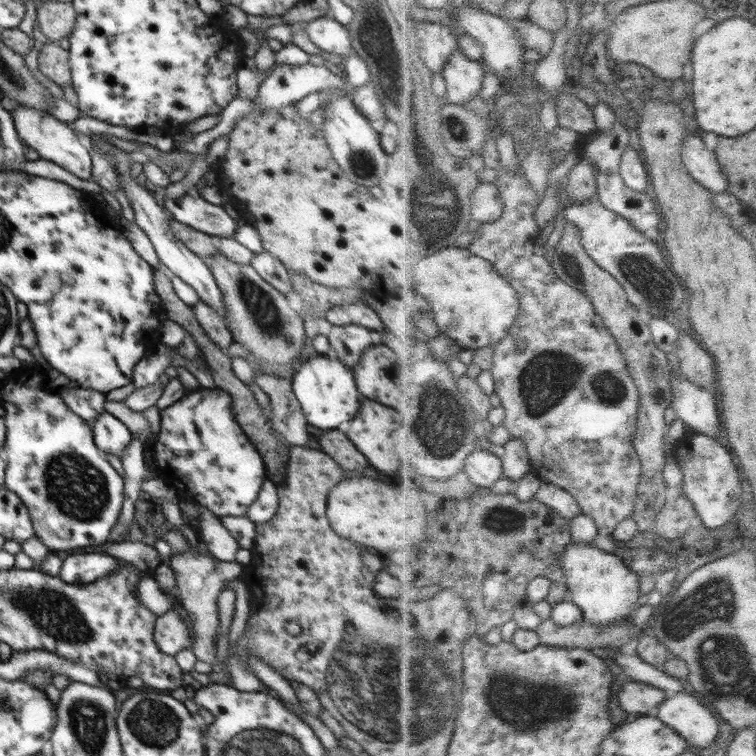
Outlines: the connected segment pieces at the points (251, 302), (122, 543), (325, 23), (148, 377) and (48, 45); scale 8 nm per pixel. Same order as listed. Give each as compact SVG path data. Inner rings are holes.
M219 250L212 258L207 259L207 264L217 285L222 291L225 302L226 326L233 334L234 342L244 345L254 355L254 371L277 377L289 378L292 376L291 363L305 346L304 321L300 314L292 307L287 296L276 290L268 281L260 277L251 265L236 264L228 260Z
M120 539L119 541L109 540L104 546L98 548L88 548L85 552L104 552L106 555L116 556L131 562L135 567L150 575L158 568L162 560L154 545L146 545L140 541L129 541Z
M331 16L315 18L308 22L302 21L301 23L294 21L293 25L295 28L304 30L308 34L308 38L318 48L337 54L343 60L355 54L347 27L338 23Z
M160 346L156 354L150 356L148 360L140 360L136 364L133 372L133 383L136 389L158 384L160 374L170 366L172 351L176 352L176 347Z
M41 39L41 51L37 58L39 70L58 86L72 87L69 50L60 47L58 42Z

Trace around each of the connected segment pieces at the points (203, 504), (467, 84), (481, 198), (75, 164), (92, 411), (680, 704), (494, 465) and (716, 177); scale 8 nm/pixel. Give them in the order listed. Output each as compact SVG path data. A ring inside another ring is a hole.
M216 390L188 394L172 406L160 410L160 432L151 440L157 476L177 489L186 490L188 496L192 496L203 510L211 510L217 517L245 515L248 507L258 498L262 483L269 478L261 454L250 444L251 440L245 435L233 412L231 396L222 394L222 390L218 396Z
M458 49L443 70L440 84L447 102L468 104L484 88L485 66Z
M482 182L473 197L474 219L482 223L494 223L503 217L505 208L505 201L500 196L496 182Z
M21 105L11 115L20 141L32 148L40 156L40 159L54 162L57 166L82 178L82 180L92 181L92 162L89 149L83 139L68 124L57 120L44 109L28 108Z
M66 387L60 389L58 394L62 401L85 421L93 422L105 412L106 394L102 391Z
M685 691L669 695L659 708L659 716L688 738L692 748L714 745L721 733L720 720L710 710L710 705L698 700L694 693Z
M492 449L475 450L469 457L465 472L470 480L478 487L492 488L498 480L505 478L503 457L493 454Z
M694 136L684 145L684 164L688 170L714 193L726 192L730 188L728 176L722 170L722 164L718 156L708 148L708 144L700 138Z

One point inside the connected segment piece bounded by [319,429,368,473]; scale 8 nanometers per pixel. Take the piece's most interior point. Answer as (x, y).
(335, 443)

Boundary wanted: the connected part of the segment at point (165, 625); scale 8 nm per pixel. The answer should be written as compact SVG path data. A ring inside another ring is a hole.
M181 606L156 619L153 640L164 654L173 657L181 650L192 649L190 619Z

